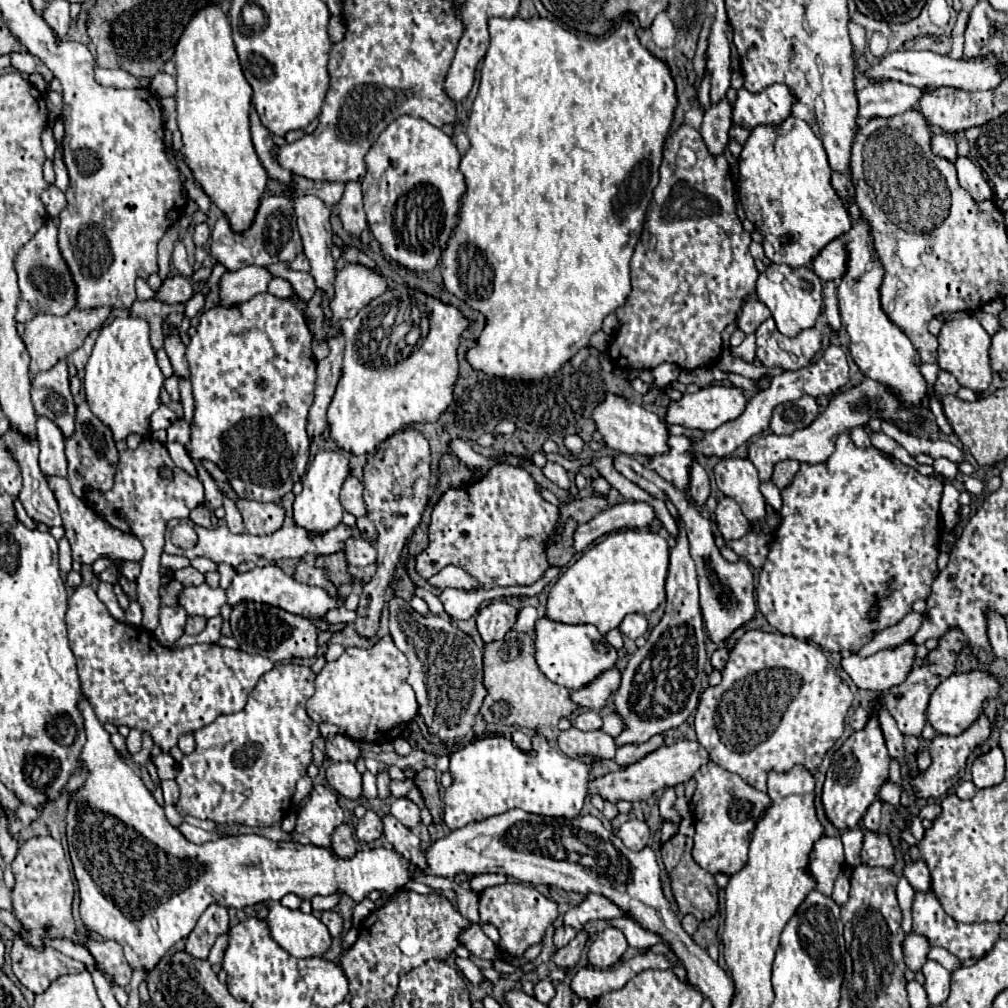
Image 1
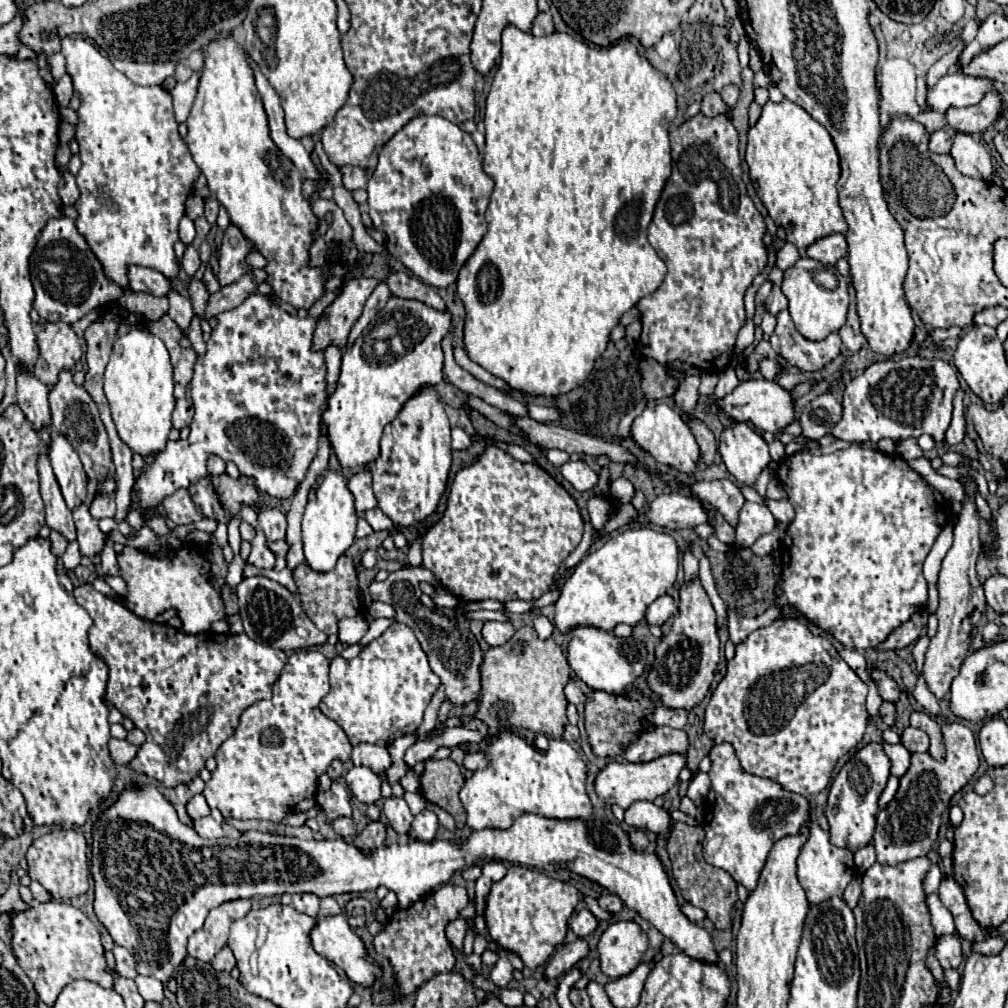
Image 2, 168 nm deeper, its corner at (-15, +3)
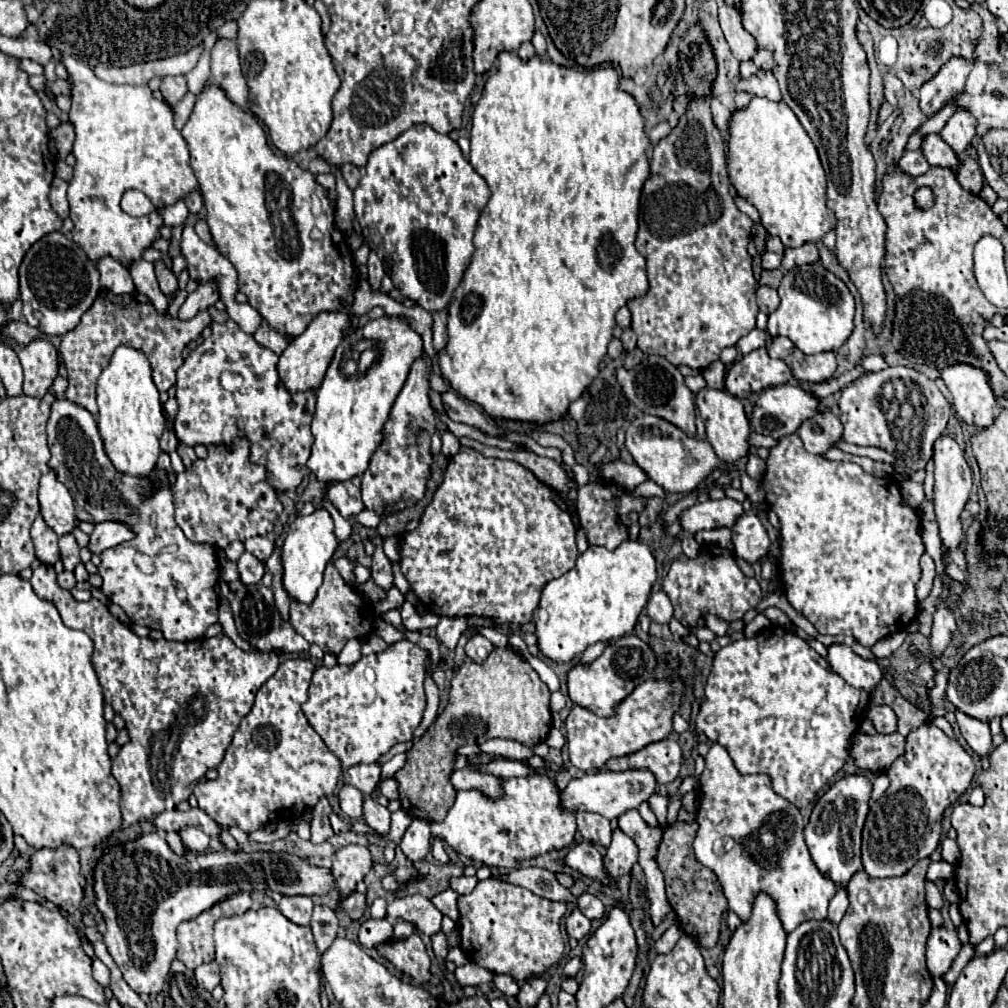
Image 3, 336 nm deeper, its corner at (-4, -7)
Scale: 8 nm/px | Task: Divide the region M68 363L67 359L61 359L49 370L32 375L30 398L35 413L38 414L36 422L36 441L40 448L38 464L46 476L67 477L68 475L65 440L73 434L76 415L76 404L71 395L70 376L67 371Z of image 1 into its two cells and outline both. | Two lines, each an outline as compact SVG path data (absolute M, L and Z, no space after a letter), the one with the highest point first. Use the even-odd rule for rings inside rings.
M61 359L44 372L32 375L30 398L38 417L53 420L64 437L73 434L76 404L70 389L69 361Z
M40 416L36 422L38 445L40 454L38 464L46 476L68 475L68 462L65 454L65 440L63 432L45 416Z

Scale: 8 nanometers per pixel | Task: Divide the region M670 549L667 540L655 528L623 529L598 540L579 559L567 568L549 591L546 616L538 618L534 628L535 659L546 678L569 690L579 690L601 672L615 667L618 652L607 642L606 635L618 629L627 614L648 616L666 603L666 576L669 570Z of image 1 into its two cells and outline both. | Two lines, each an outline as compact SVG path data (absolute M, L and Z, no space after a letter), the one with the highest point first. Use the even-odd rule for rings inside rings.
M655 528L623 529L598 540L579 559L567 568L549 591L546 615L549 620L562 624L590 624L597 627L603 635L618 629L627 614L648 616L666 603L666 576L669 570L670 549L667 540Z
M547 615L538 618L534 628L535 659L546 678L569 690L579 690L601 672L615 667L618 652L607 642L606 635L590 624L562 624L549 620Z

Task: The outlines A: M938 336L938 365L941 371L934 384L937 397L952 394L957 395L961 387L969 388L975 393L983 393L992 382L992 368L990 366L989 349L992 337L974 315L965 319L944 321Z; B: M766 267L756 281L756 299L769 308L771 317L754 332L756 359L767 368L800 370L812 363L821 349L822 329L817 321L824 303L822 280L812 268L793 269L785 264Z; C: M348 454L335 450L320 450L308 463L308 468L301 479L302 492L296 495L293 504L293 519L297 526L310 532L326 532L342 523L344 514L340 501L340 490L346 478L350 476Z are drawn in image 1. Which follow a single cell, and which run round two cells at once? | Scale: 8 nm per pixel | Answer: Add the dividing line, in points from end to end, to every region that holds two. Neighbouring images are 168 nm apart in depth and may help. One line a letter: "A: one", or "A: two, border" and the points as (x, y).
A: two, border (941, 370), (945, 369), (948, 371), (961, 386)
B: two, border (771, 316), (776, 327), (788, 337), (792, 337), (802, 329), (817, 324)
C: one

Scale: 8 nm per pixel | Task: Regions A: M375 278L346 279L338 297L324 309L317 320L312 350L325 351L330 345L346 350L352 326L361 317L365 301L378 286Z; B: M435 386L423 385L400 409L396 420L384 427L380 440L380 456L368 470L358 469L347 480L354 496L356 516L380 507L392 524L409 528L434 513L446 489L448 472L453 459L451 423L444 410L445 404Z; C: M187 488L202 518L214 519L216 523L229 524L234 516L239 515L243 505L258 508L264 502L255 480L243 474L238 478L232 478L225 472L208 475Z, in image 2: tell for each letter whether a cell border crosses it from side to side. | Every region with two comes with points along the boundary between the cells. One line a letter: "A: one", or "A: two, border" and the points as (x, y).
A: one
B: two, border (369, 469), (372, 480), (371, 486), (377, 506)
C: one

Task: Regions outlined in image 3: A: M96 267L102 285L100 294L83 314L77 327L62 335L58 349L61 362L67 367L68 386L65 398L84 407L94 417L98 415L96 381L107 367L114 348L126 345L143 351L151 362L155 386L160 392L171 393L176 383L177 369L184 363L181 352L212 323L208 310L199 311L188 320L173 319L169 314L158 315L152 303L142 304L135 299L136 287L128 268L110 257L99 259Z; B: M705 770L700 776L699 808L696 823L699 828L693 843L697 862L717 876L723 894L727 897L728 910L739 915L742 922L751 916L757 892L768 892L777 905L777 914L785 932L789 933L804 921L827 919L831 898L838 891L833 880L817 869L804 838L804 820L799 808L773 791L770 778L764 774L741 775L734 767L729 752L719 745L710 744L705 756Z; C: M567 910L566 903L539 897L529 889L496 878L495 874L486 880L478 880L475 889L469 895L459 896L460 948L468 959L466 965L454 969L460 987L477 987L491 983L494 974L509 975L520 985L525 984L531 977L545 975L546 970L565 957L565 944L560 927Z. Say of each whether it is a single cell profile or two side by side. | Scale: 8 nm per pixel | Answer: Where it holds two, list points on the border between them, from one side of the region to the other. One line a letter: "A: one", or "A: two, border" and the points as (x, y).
A: two, border (102, 288), (110, 290), (114, 294), (134, 296)
B: one
C: two, border (468, 961), (474, 960), (494, 973)

